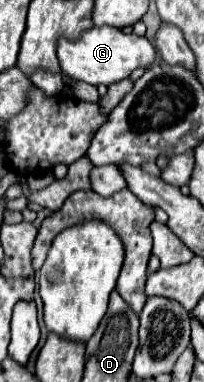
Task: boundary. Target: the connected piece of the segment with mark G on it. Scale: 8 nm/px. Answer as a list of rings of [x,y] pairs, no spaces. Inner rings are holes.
[[[100,26],[90,28],[86,34],[82,34],[80,40],[70,42],[60,38],[58,42],[58,60],[62,70],[74,78],[84,80],[94,86],[98,84],[114,84],[118,80],[128,78],[136,68],[148,68],[156,60],[156,48],[146,36],[136,36],[132,32],[124,32],[120,28],[112,26]]]

